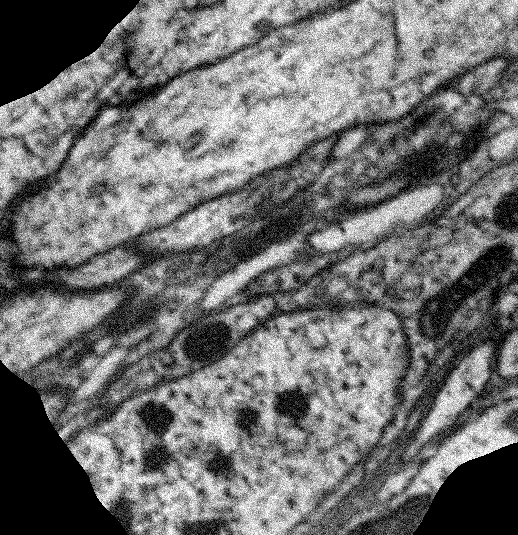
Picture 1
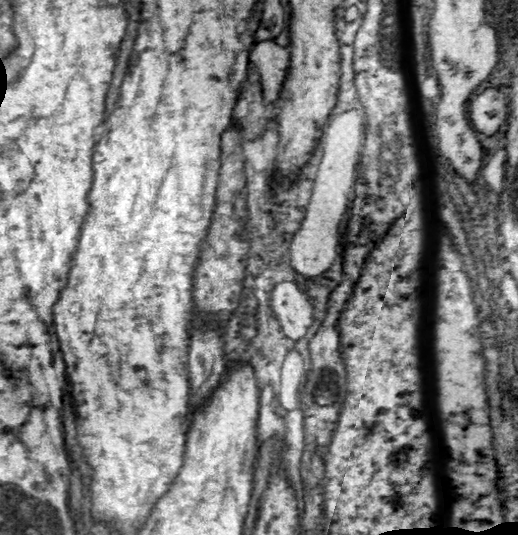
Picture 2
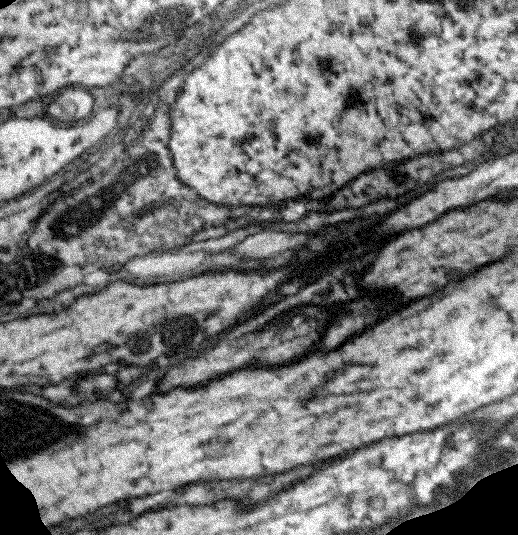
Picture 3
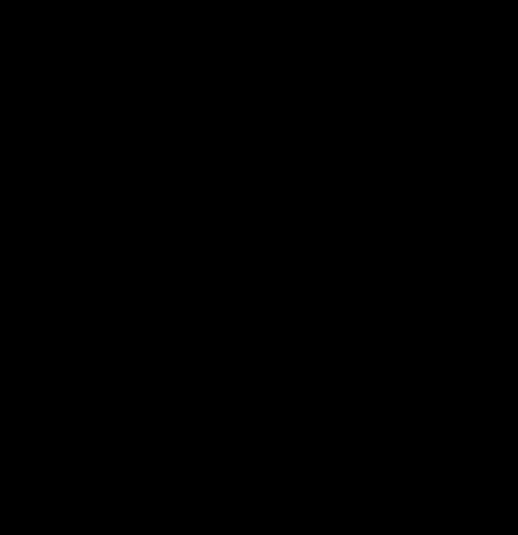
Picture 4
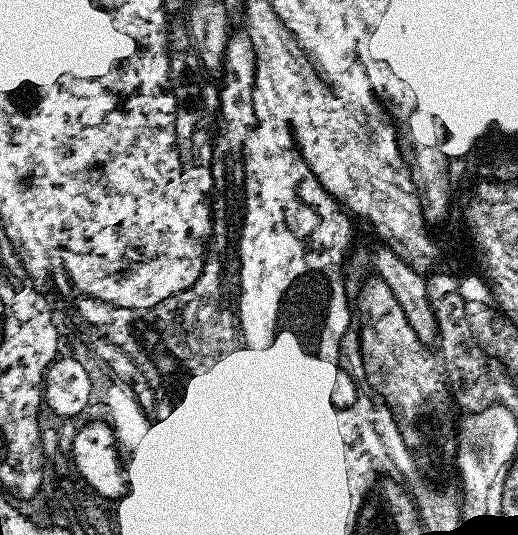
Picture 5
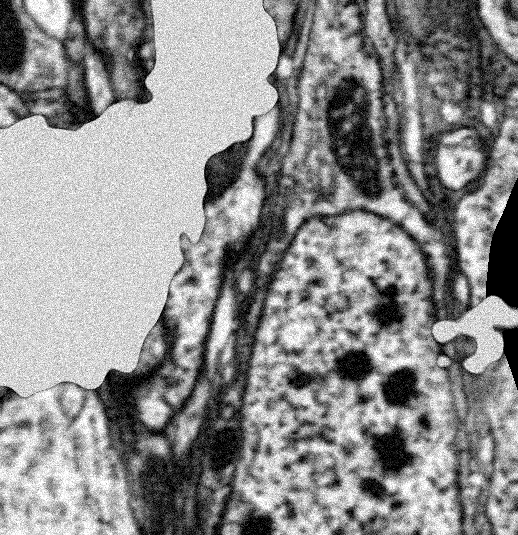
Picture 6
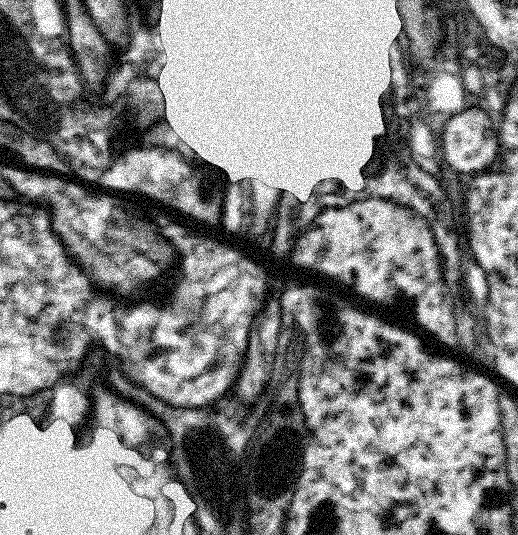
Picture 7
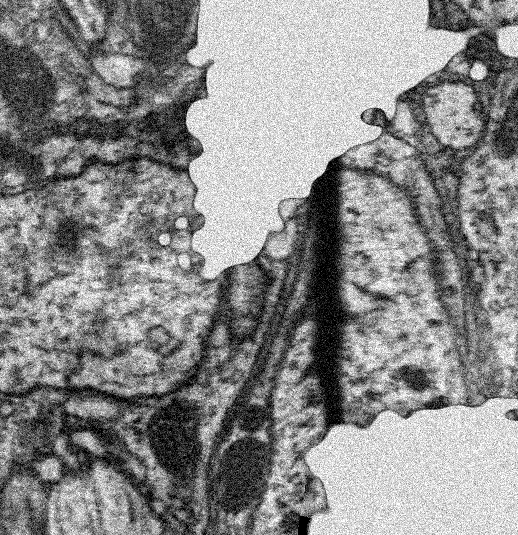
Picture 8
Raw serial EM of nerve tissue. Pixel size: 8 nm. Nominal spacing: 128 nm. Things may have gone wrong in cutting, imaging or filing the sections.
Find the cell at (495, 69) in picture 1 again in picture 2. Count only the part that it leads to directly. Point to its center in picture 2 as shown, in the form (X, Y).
(273, 17)

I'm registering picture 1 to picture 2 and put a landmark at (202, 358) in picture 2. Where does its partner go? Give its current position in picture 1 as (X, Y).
(156, 235)

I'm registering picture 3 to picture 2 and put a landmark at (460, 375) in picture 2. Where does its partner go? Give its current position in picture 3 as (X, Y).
(315, 9)

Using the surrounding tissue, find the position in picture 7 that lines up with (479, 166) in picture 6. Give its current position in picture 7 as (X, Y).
(489, 140)

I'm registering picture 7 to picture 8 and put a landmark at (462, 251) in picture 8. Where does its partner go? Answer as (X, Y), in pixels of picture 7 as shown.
(471, 286)

